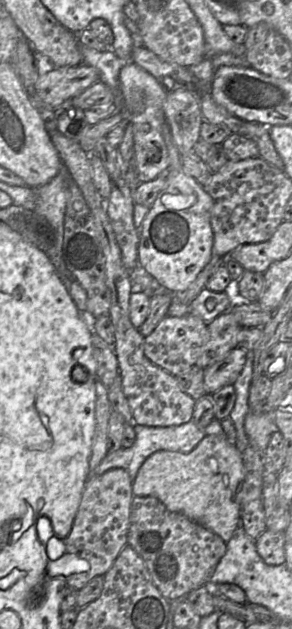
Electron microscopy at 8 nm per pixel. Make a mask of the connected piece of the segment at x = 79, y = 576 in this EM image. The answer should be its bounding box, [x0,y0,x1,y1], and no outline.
[46,468,134,590]

